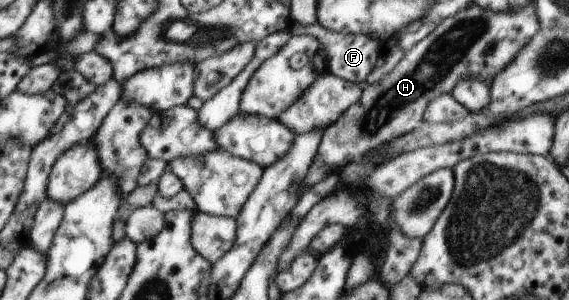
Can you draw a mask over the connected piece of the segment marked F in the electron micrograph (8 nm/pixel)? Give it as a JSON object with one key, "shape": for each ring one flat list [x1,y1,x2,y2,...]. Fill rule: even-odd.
{"shape":[[289,20,287,25,293,35,311,35,314,36,326,50,329,57,329,70,331,74,336,77,342,78,347,82,359,83,366,80,369,73,374,69,376,60,379,58,381,44,378,40,371,37,354,34,341,34,338,32,326,31,321,25,315,24,310,27,301,26,299,23,295,23,293,20]]}

